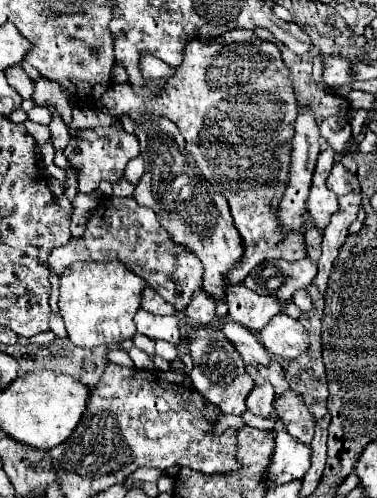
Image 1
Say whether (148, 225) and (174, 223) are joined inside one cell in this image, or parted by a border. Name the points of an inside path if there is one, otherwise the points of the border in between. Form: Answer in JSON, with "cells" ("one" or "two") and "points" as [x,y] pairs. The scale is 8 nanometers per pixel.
{"cells":"two","points":[[133,196],[140,206],[153,209],[158,215],[159,223],[169,232],[173,243],[181,246],[201,261],[204,267],[202,290]]}

